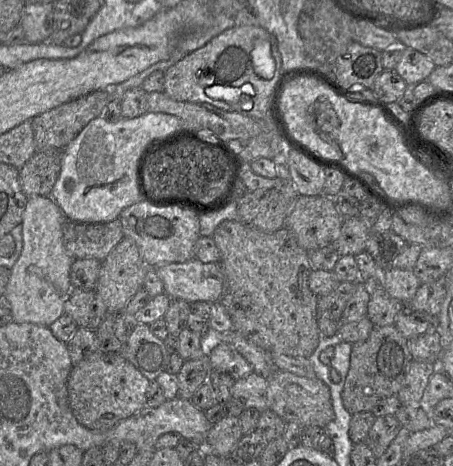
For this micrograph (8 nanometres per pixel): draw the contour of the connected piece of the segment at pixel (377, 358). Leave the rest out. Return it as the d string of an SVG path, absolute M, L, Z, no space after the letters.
M394 324L374 326L366 340L352 344L350 367L342 391L344 408L351 415L369 412L379 401L397 396L411 361L409 340Z

